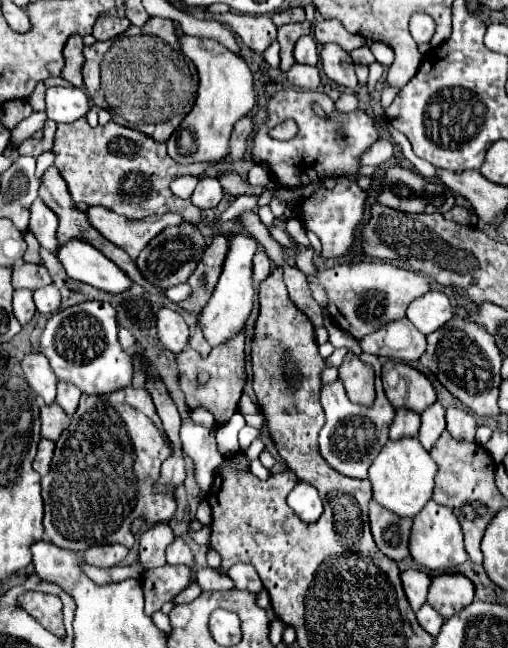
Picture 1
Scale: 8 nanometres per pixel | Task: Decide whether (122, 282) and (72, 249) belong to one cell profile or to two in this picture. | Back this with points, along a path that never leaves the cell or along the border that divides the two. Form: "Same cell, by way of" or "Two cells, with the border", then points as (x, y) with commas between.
Same cell, by way of (98, 261)

